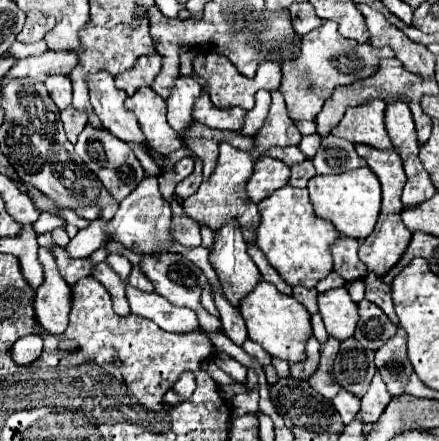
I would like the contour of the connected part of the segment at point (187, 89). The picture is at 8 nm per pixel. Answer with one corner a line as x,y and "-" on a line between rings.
178,77
170,97
166,99
168,103
168,125
178,133
178,137
184,137
188,127
194,123
192,117
192,107
194,101
200,97
200,83
194,77

